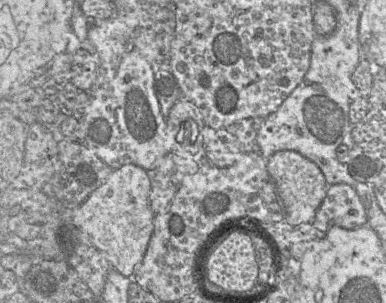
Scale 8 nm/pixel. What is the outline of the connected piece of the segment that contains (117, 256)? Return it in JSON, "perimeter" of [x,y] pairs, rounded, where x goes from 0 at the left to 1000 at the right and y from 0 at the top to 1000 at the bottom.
{"perimeter":[[[324,538],[313,551],[293,561],[290,571],[280,581],[280,587],[267,601],[264,611],[259,611],[238,637],[233,637],[233,644],[223,653],[223,660],[210,677],[205,677],[202,683],[187,693],[181,733],[192,762],[187,762],[184,789],[205,792],[207,799],[244,812],[246,818],[251,818],[256,828],[264,832],[264,838],[282,861],[293,888],[303,891],[324,914],[342,914],[352,894],[358,871],[365,865],[365,858],[373,848],[373,838],[381,825],[394,769],[399,762],[402,706],[389,677],[391,627],[394,627],[394,597],[383,578],[383,568],[368,551],[358,548],[355,541]]]}

